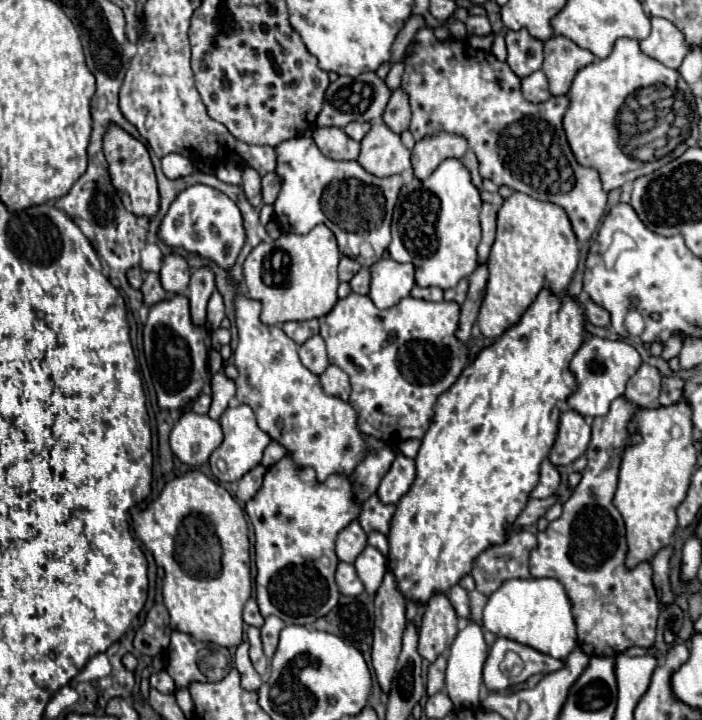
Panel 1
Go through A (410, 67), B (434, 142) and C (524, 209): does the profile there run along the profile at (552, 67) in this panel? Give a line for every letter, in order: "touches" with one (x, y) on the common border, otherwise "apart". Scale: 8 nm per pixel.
A: touches (559, 94)
B: apart
C: apart

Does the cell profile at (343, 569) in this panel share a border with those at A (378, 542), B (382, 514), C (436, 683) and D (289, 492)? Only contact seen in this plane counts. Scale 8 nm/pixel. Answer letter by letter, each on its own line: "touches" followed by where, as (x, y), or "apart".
A: apart
B: apart
C: apart
D: touches (335, 580)

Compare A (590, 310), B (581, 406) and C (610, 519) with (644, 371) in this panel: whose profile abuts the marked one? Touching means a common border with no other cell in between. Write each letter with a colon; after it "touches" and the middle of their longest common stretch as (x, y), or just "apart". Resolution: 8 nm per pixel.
A: apart
B: touches (629, 378)
C: touches (629, 402)

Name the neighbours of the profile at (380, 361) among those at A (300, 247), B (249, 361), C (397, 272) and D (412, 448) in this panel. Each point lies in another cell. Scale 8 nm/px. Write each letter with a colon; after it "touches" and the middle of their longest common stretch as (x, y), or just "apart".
A: touches (330, 309)
B: touches (356, 419)
C: touches (386, 307)
D: touches (407, 439)

